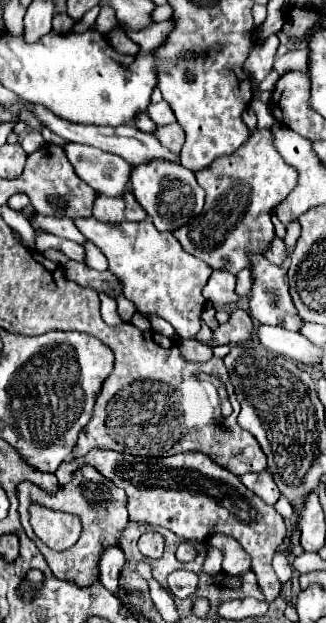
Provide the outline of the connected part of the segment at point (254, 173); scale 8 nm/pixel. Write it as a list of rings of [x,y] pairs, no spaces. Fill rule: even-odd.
[[[267,129],[255,131],[235,155],[215,159],[211,167],[195,171],[197,183],[205,189],[203,211],[187,225],[173,231],[183,249],[211,267],[251,267],[249,253],[265,255],[275,237],[271,223],[273,207],[297,185],[297,171],[291,169],[271,145]]]

